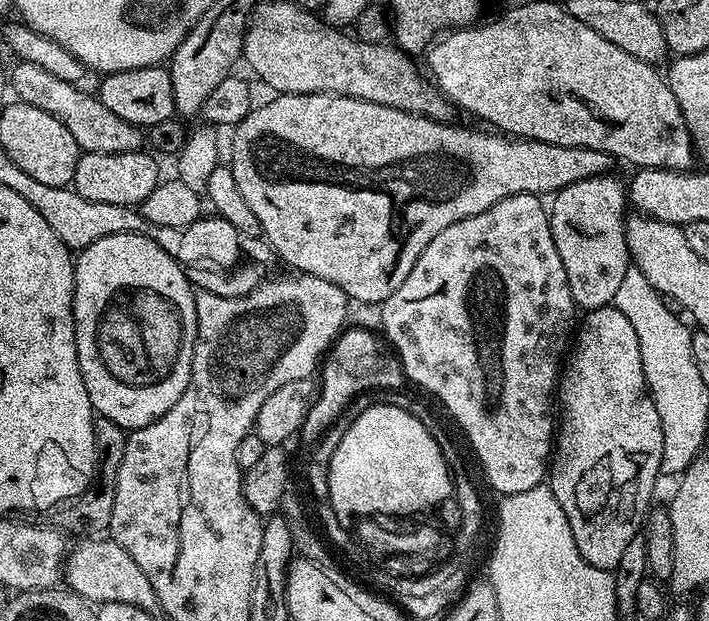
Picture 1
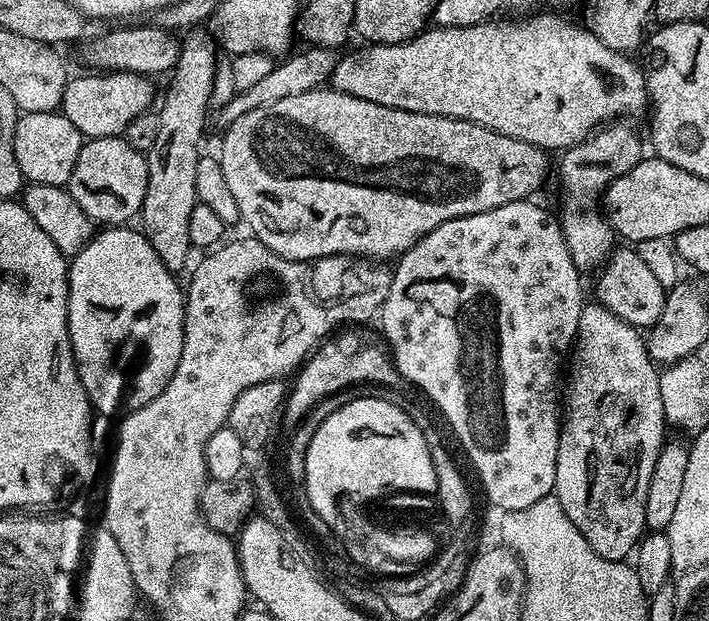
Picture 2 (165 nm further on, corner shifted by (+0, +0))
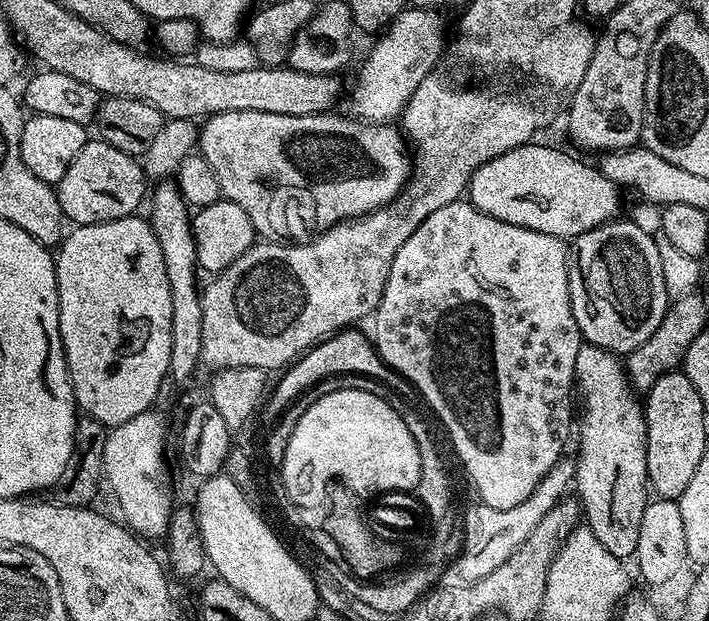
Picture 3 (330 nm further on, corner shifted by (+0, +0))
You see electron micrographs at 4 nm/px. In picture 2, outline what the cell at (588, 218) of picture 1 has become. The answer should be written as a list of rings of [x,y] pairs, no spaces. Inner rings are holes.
[[[608,122],[595,129],[580,144],[567,149],[560,160],[560,176],[564,179],[564,205],[558,211],[560,229],[566,238],[570,258],[581,273],[599,269],[614,251],[614,233],[608,225],[608,217],[602,211],[602,197],[613,180],[626,174],[638,162],[645,159],[644,144],[628,122]]]

